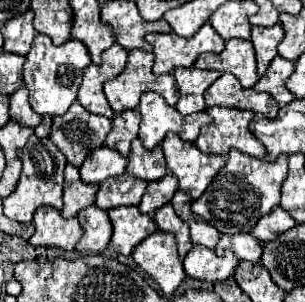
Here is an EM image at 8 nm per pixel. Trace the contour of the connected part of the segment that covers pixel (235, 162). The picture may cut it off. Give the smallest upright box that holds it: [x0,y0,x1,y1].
[190,149,288,233]

